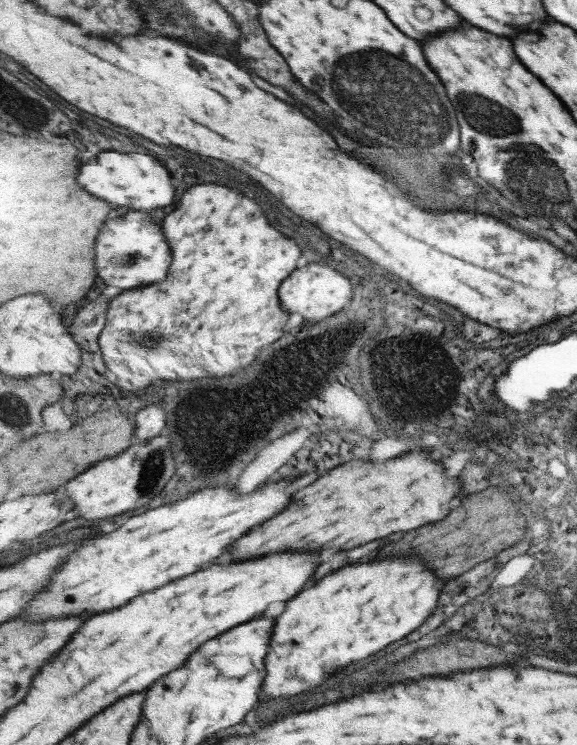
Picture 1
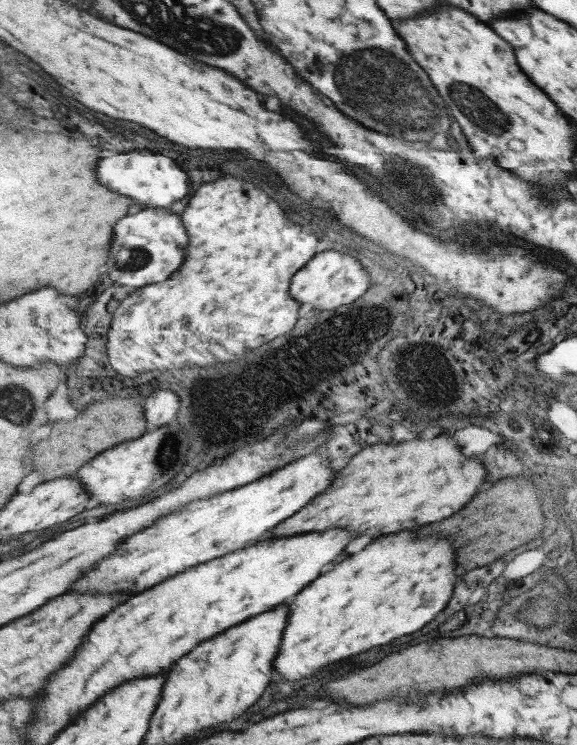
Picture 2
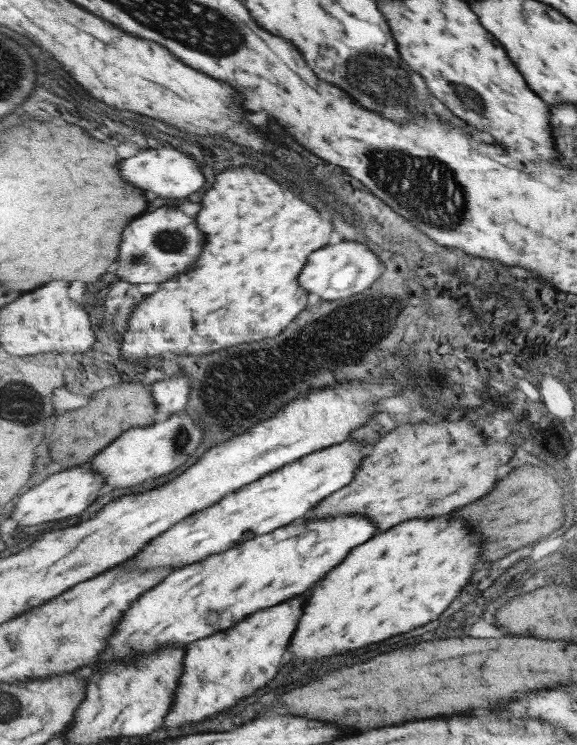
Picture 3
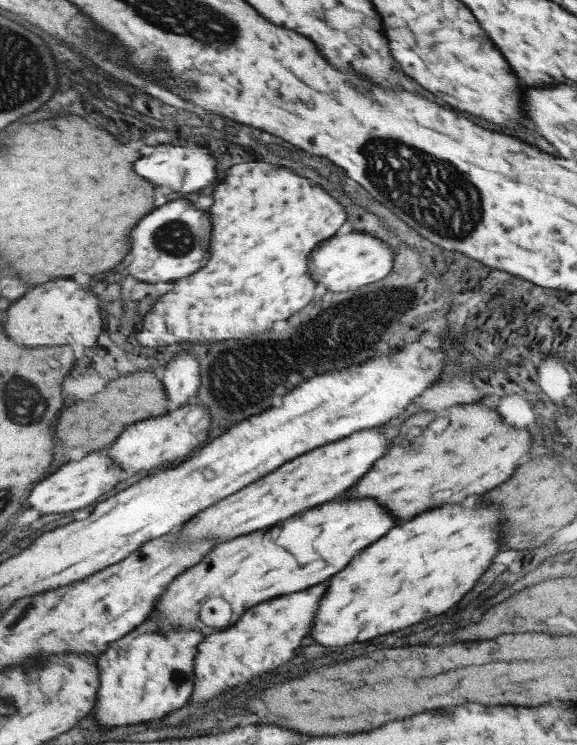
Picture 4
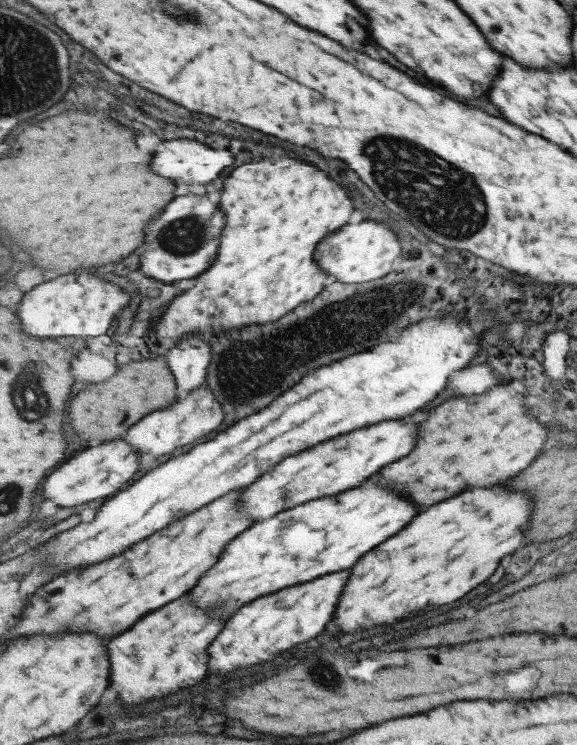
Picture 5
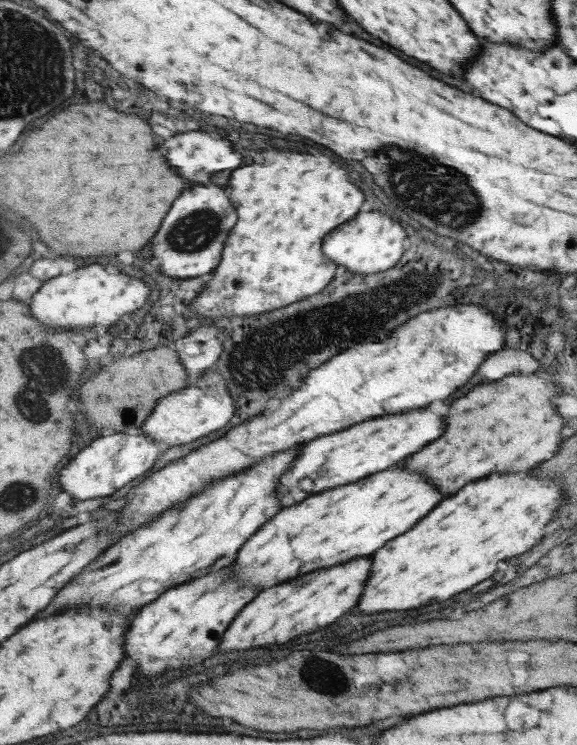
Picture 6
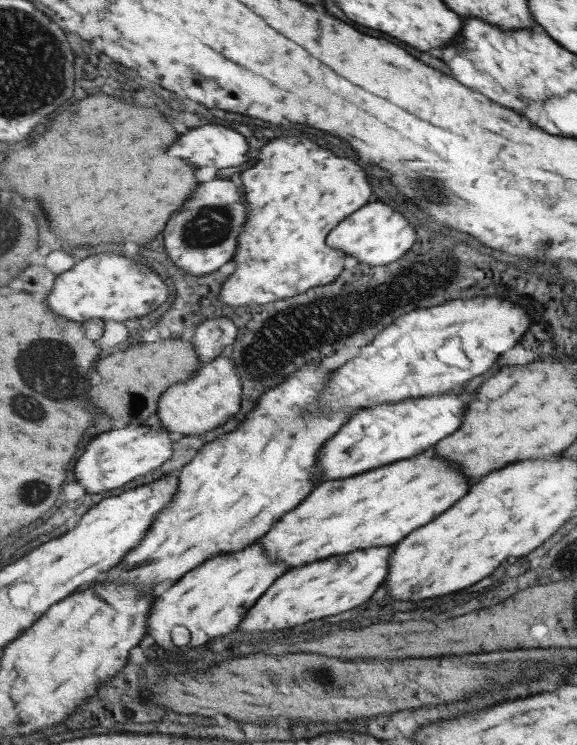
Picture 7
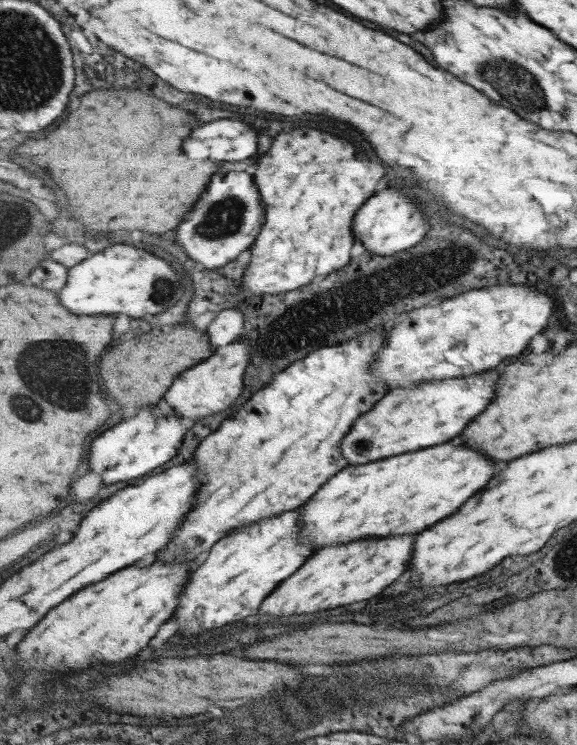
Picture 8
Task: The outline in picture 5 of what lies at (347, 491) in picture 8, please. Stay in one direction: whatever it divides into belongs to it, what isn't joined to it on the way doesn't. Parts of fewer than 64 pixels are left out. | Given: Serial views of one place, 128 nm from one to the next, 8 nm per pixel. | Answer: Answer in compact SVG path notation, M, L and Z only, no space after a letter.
M369 480L361 488L349 490L339 496L323 497L307 502L285 510L269 520L253 524L227 546L219 562L200 578L188 594L190 598L193 598L195 606L203 610L222 606L227 612L227 618L231 618L239 608L243 608L245 604L248 605L261 596L355 566L359 558L363 558L369 550L383 544L387 538L395 536L399 530L403 530L415 518L415 514L419 512L411 500L401 498L393 490L387 490L387 488L383 490L375 480Z

